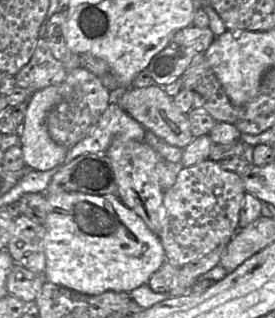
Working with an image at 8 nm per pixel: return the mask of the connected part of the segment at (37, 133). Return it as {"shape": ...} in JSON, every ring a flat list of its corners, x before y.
{"shape":[[51,85,31,94,21,130,20,145,27,166,47,171,63,164,68,148,51,139,46,119,61,99,61,86]]}

